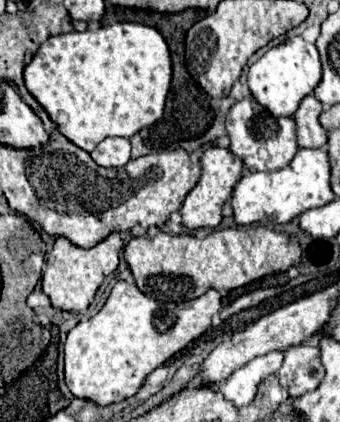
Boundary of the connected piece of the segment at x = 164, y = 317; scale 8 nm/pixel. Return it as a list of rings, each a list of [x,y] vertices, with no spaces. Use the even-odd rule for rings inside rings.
[[[117,282],[109,294],[105,306],[87,322],[79,322],[65,340],[65,382],[67,388],[77,398],[93,400],[99,406],[109,406],[115,402],[123,402],[139,392],[145,384],[145,378],[173,358],[179,350],[191,344],[195,338],[205,334],[211,328],[211,316],[221,310],[221,294],[217,290],[209,290],[203,296],[191,302],[179,304],[163,304],[153,298],[147,298],[135,284]]]

